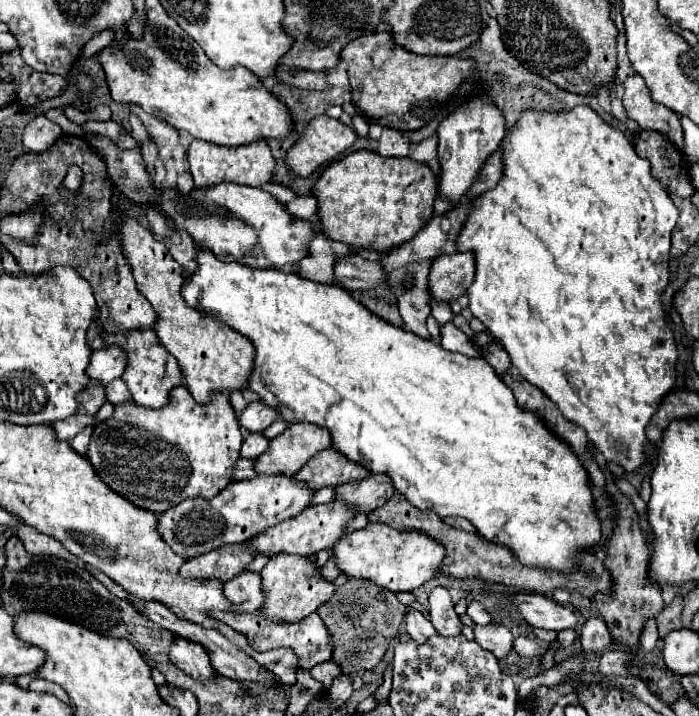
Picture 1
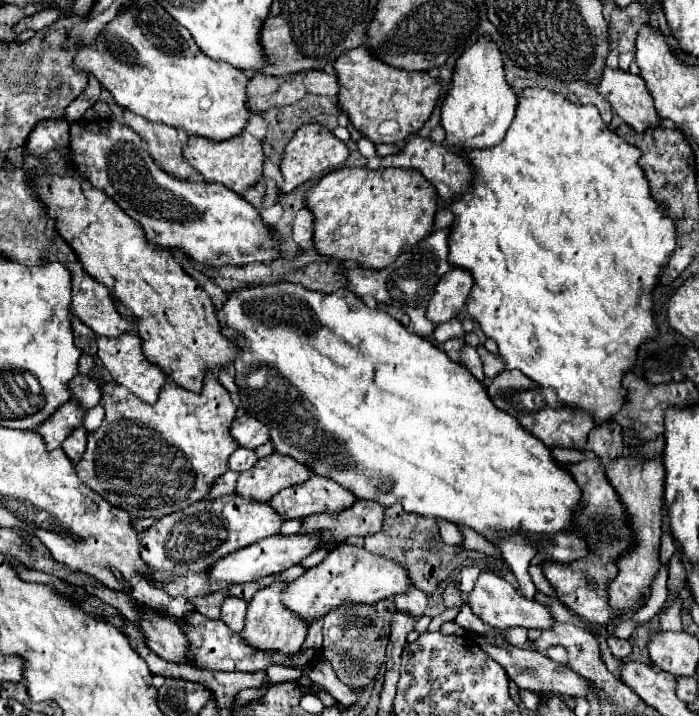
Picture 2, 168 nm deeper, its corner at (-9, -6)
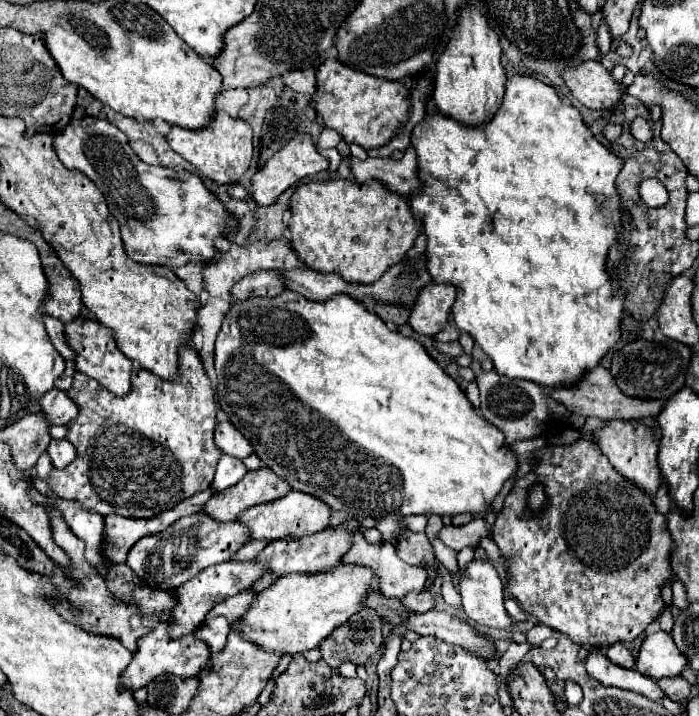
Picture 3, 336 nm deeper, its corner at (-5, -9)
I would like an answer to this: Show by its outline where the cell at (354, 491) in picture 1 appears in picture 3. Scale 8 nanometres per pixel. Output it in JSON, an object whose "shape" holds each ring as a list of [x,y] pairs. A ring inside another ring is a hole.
{"shape":[[[348,518],[346,522],[338,524],[338,526],[328,526],[316,534],[310,536],[302,536],[302,538],[280,538],[276,542],[270,542],[260,554],[260,562],[268,562],[268,566],[272,566],[272,572],[276,572],[278,576],[282,574],[294,574],[294,572],[320,572],[320,570],[328,570],[340,564],[342,556],[348,552],[348,548],[352,548],[354,542],[354,534],[360,532],[362,526],[356,518]]]}

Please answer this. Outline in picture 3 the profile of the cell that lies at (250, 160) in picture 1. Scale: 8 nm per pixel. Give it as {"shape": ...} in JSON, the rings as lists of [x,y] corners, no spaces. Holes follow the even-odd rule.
{"shape":[[[220,110],[216,112],[212,126],[204,130],[180,130],[178,126],[172,126],[166,138],[172,150],[180,154],[184,160],[188,160],[202,176],[224,186],[232,186],[242,178],[242,174],[250,168],[252,154],[254,154],[250,124],[238,118],[230,118]]]}

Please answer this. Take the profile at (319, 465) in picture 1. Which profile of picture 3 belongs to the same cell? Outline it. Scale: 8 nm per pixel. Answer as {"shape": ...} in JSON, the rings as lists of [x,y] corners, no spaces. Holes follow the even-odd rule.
{"shape":[[[290,490],[284,498],[274,500],[274,502],[264,502],[258,506],[248,508],[244,514],[240,514],[238,522],[244,522],[250,528],[250,534],[254,540],[278,540],[284,536],[304,536],[304,534],[314,534],[324,530],[330,524],[332,518],[332,508],[322,502],[316,496],[298,492],[298,490]]]}

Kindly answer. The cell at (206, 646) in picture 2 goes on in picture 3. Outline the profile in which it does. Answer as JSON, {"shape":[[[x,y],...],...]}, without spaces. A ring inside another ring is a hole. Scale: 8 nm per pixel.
{"shape":[[[158,622],[156,630],[152,630],[148,636],[140,638],[138,642],[138,652],[134,654],[128,670],[124,672],[122,678],[122,686],[126,690],[138,690],[142,686],[146,686],[152,678],[162,676],[162,674],[172,674],[172,676],[180,676],[180,678],[192,678],[192,676],[200,676],[200,672],[210,668],[210,646],[202,640],[198,640],[194,634],[186,634],[182,638],[172,638],[168,634],[170,624],[168,622]]]}

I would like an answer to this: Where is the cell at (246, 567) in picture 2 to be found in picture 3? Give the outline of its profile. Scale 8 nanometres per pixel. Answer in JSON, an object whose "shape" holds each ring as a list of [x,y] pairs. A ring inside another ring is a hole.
{"shape":[[[228,560],[228,562],[216,564],[216,566],[208,566],[208,570],[202,570],[196,578],[192,578],[192,582],[186,582],[184,586],[180,586],[176,590],[180,602],[172,610],[172,628],[170,628],[170,634],[176,636],[176,638],[180,638],[180,636],[186,636],[186,634],[194,632],[202,624],[202,620],[210,612],[210,608],[214,608],[218,602],[226,600],[228,596],[236,596],[238,592],[248,590],[266,572],[268,572],[268,566],[262,564],[262,562],[258,562],[258,560],[246,560],[246,562]]]}

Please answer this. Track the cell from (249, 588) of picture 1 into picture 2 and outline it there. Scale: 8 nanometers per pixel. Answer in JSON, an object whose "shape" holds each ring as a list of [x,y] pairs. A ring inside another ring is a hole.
{"shape":[[[228,597],[222,603],[222,613],[220,613],[220,621],[224,621],[232,631],[240,633],[244,629],[244,615],[246,615],[246,607],[248,603],[244,603],[238,597]]]}

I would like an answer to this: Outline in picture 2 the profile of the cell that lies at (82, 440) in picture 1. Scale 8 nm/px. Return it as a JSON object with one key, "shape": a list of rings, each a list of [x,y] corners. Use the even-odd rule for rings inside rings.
{"shape":[[[76,427],[76,431],[72,431],[72,435],[68,435],[68,439],[62,443],[62,449],[68,459],[72,459],[72,463],[78,463],[86,449],[86,429]]]}

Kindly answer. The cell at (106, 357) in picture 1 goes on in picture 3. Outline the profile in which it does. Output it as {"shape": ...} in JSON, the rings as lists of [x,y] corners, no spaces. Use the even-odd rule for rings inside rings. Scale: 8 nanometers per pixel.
{"shape":[[[56,388],[48,390],[40,398],[40,406],[42,406],[42,412],[48,414],[48,422],[54,422],[54,424],[70,424],[80,412],[78,404],[72,398],[68,398],[68,392],[56,390]]]}

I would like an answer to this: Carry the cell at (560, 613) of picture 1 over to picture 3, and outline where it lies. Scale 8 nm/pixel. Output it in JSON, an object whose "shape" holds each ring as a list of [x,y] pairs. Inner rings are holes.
{"shape":[[[474,560],[460,578],[462,608],[470,620],[492,630],[514,630],[504,608],[504,582],[488,560]]]}

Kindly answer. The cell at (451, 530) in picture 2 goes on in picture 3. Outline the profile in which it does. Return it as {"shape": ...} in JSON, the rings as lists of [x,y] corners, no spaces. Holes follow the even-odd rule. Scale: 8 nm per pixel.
{"shape":[[[406,516],[404,518],[404,526],[408,526],[408,530],[412,532],[424,532],[426,524],[428,524],[426,516]]]}

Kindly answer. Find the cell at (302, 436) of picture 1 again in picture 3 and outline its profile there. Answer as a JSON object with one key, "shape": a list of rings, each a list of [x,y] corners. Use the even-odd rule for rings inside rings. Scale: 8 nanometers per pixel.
{"shape":[[[264,466],[246,472],[246,476],[236,486],[230,486],[230,490],[214,494],[208,500],[208,506],[204,506],[204,512],[208,512],[212,518],[218,518],[220,522],[236,520],[246,508],[252,508],[260,502],[278,500],[290,490],[292,488],[284,478]]]}

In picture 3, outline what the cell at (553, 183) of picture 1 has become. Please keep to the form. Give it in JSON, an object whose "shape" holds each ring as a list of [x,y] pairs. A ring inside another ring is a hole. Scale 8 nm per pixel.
{"shape":[[[514,76],[506,82],[504,102],[496,112],[496,118],[488,122],[488,126],[480,126],[476,130],[460,126],[460,122],[446,118],[438,112],[426,116],[422,124],[412,130],[412,146],[418,154],[418,170],[424,182],[424,188],[410,196],[410,208],[418,220],[424,224],[424,234],[428,238],[428,272],[434,282],[448,282],[456,286],[458,296],[452,306],[454,322],[460,330],[468,332],[480,348],[492,358],[498,374],[508,378],[522,378],[536,382],[548,388],[572,388],[576,386],[590,368],[598,366],[602,358],[610,352],[610,348],[620,340],[622,334],[622,316],[624,316],[624,292],[614,290],[614,276],[608,274],[608,250],[618,242],[618,236],[624,230],[624,202],[616,188],[616,176],[624,166],[624,158],[616,158],[616,154],[598,142],[592,130],[584,124],[582,114],[574,106],[566,106],[554,88],[548,84],[528,78]]]}

